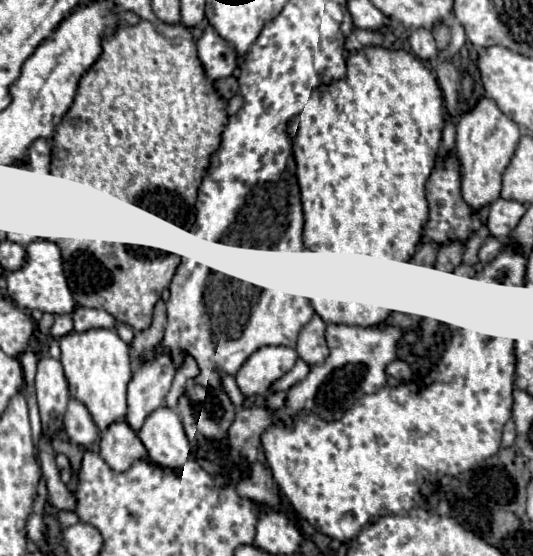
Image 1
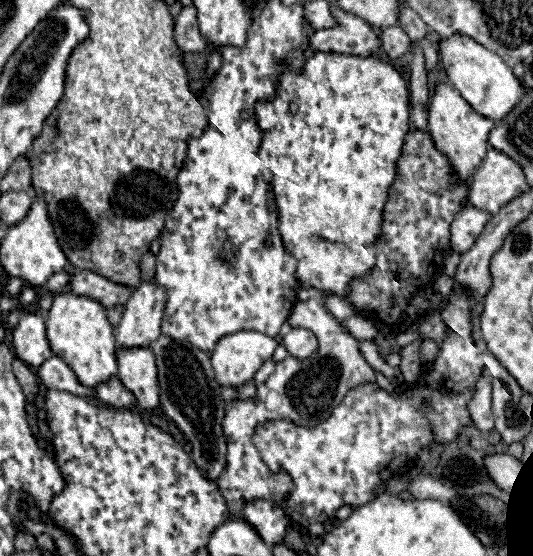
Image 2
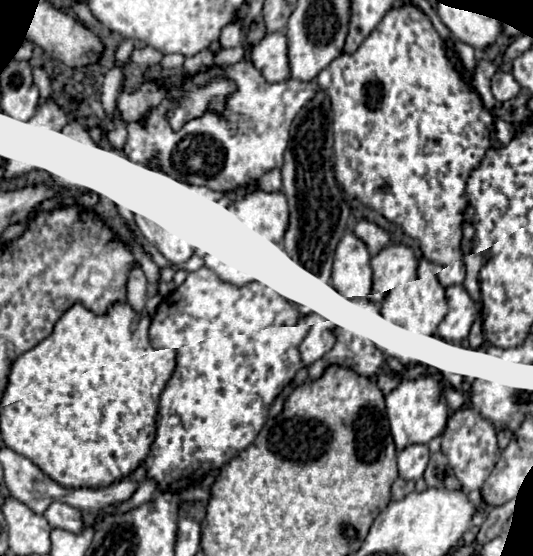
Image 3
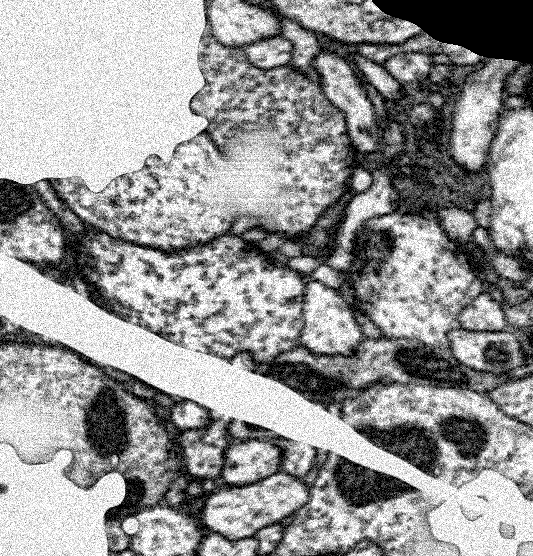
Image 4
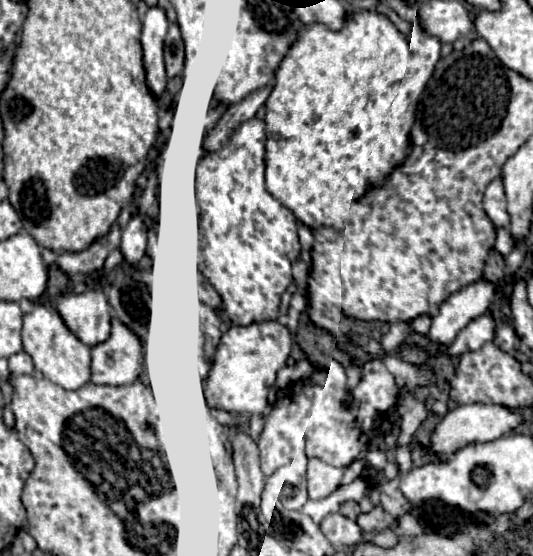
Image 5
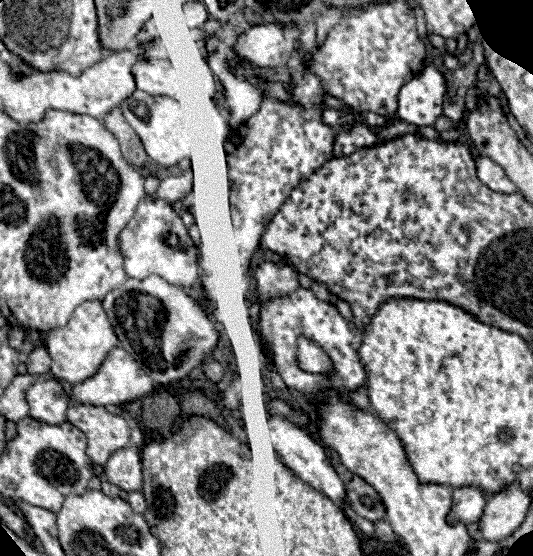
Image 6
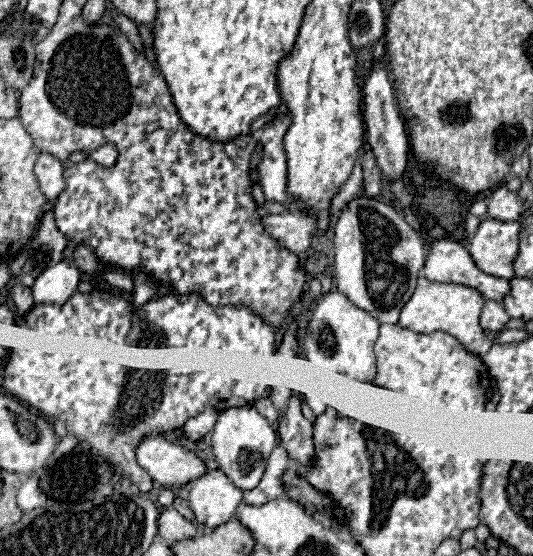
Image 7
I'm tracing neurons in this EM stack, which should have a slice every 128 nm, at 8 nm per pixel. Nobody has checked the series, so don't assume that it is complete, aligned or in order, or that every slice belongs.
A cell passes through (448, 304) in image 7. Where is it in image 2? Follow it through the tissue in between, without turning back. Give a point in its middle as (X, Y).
(78, 331)

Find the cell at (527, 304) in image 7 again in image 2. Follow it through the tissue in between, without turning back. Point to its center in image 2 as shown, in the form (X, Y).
(30, 339)

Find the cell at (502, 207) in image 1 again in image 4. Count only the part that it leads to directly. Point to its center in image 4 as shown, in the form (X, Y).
(272, 52)

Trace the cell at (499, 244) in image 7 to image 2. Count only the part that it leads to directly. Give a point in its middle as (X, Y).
(30, 250)

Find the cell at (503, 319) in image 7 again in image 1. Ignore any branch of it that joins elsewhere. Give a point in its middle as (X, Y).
(78, 423)

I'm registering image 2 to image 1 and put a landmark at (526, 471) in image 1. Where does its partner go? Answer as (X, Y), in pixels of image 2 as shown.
(505, 463)

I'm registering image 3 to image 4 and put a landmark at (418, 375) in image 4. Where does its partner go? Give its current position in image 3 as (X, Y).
(323, 125)

